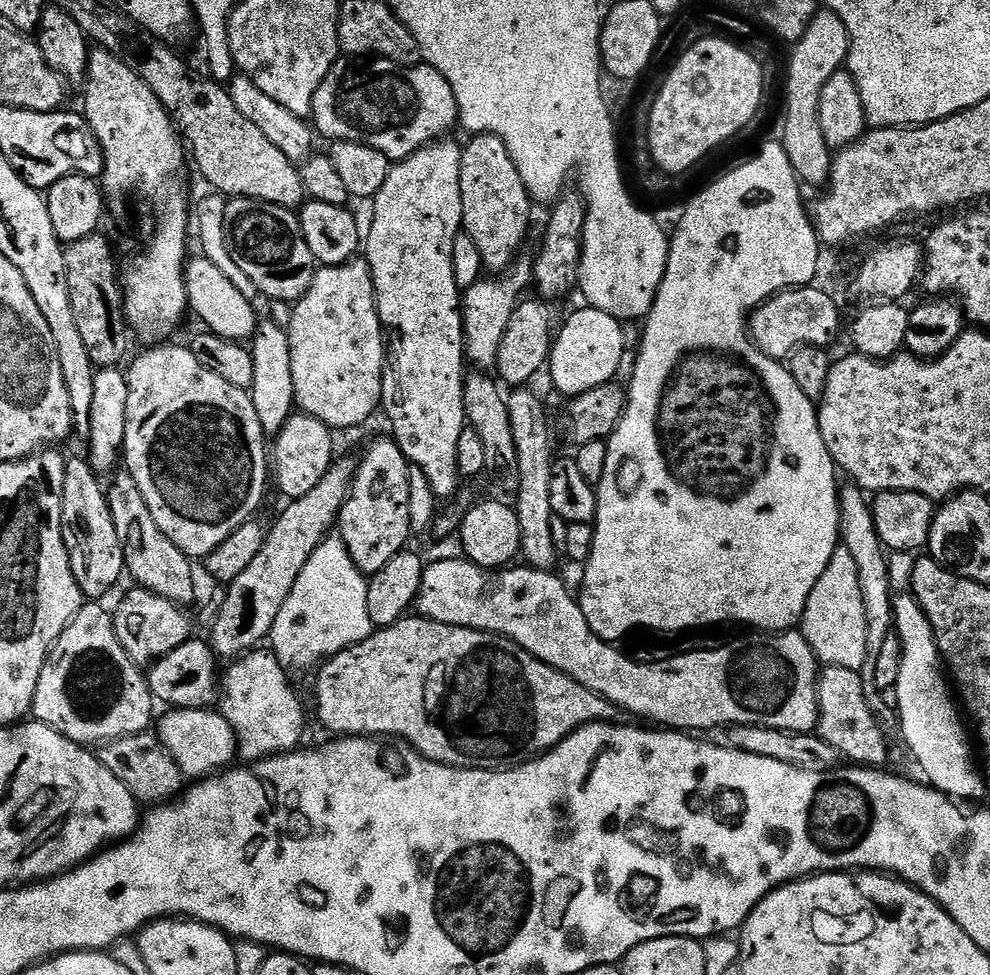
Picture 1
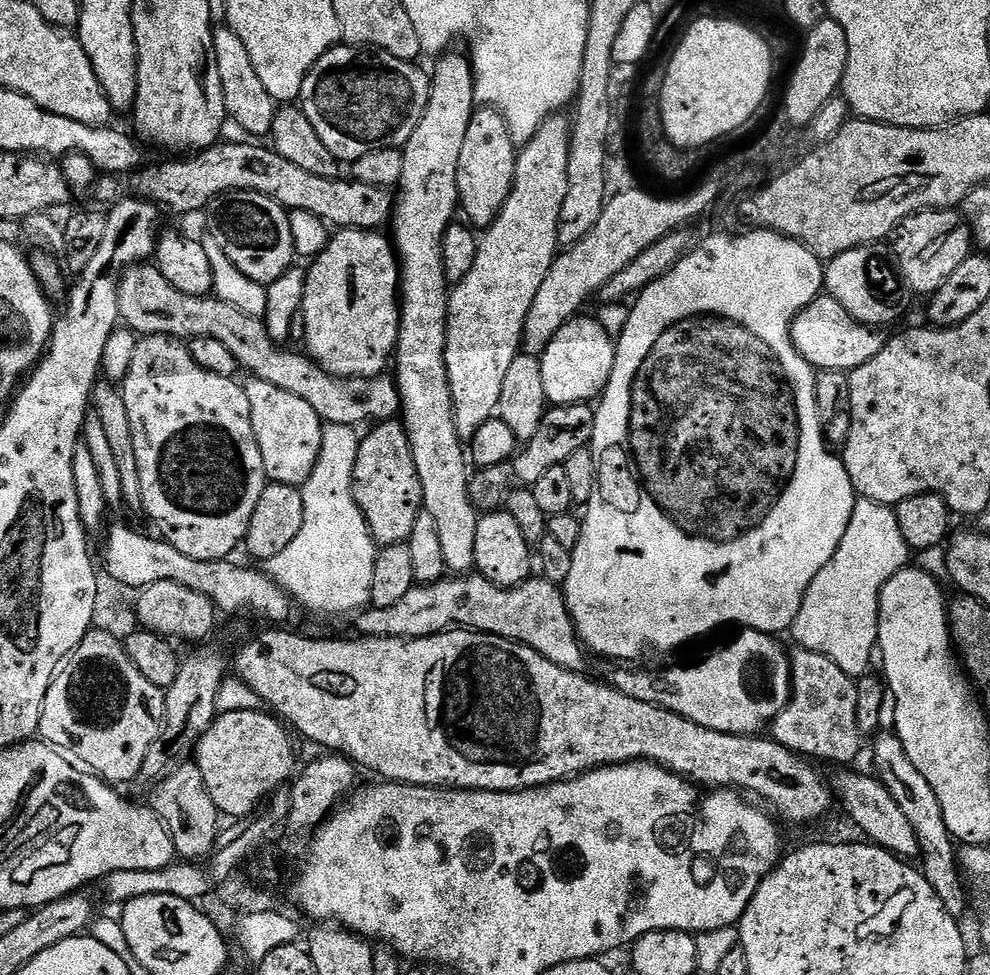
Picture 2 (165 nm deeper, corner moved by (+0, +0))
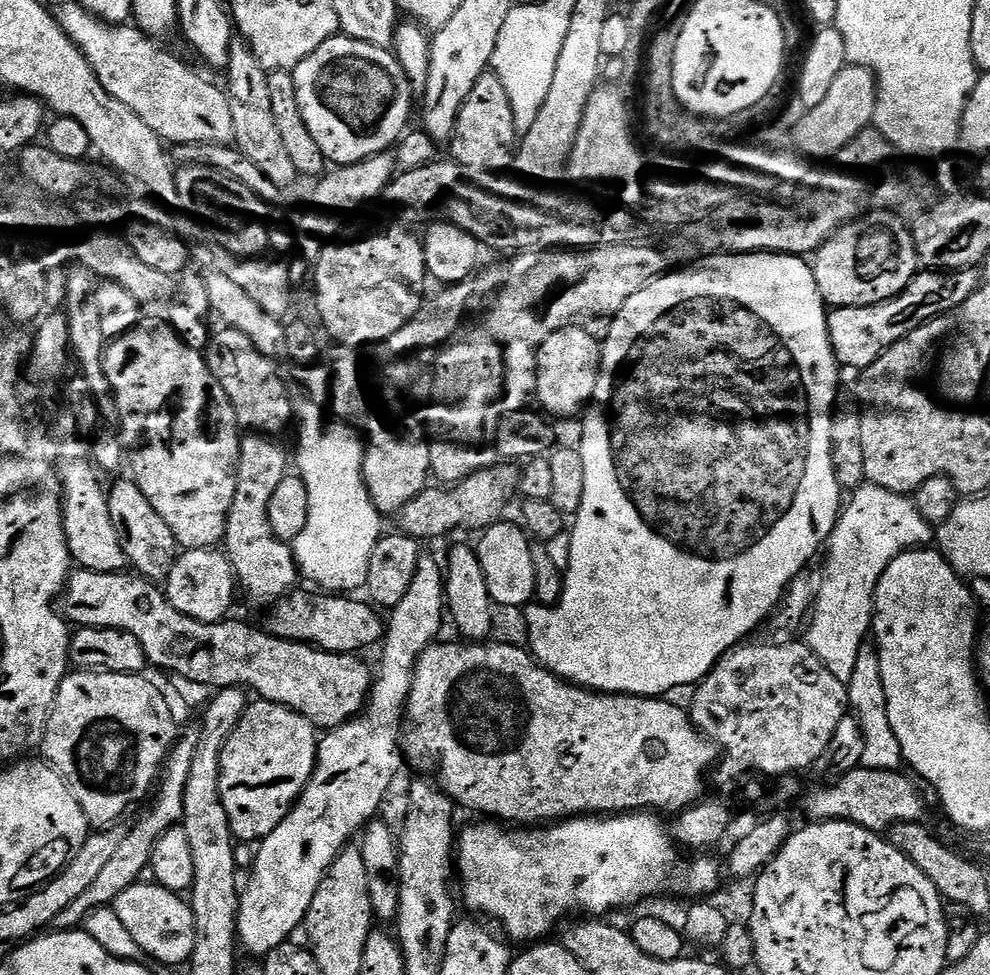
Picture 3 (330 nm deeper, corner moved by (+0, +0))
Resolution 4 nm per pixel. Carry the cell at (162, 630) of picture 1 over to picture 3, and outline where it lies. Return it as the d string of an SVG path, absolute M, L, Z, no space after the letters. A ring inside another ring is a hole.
M189 548L181 551L166 581L170 606L203 624L218 624L229 615L232 599L238 596L238 581L232 564L223 551L211 548Z

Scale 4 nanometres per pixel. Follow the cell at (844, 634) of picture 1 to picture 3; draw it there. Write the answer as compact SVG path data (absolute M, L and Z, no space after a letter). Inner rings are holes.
M865 483L864 487L858 488L855 492L851 493L849 500L852 501L850 501L849 504L847 501L847 503L843 505L840 518L836 521L836 529L832 531L831 537L826 545L828 561L824 564L824 577L821 575L818 580L816 602L812 605L810 613L810 621L812 620L812 625L809 626L808 637L806 637L806 643L808 647L812 649L813 654L824 663L826 670L830 670L830 674L834 674L834 678L838 678L838 682L842 682L845 686L850 682L854 675L854 668L858 663L859 652L864 645L866 645L866 641L869 639L872 631L872 613L876 607L876 587L882 578L882 574L890 566L890 562L894 562L894 558L898 558L904 552L923 549L925 546L931 545L934 540L933 525L928 524L926 518L922 518L922 514L918 514L915 499L909 498L907 495L890 492L885 488L878 487L877 484Z

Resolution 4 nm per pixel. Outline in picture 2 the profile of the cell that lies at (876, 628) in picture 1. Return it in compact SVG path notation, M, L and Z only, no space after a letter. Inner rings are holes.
M881 730L876 733L872 744L872 764L876 779L881 780L894 802L898 802L898 807L902 814L906 814L914 834L918 838L920 847L919 859L924 860L922 871L926 882L934 890L934 894L946 906L946 910L951 916L963 917L964 900L966 904L966 884L962 879L962 873L958 863L958 848L948 833L946 822L942 818L942 808L938 806L938 798L934 790L930 790L930 782L918 774L918 768L914 762L910 762L910 756L906 754L906 746L897 738L895 731Z

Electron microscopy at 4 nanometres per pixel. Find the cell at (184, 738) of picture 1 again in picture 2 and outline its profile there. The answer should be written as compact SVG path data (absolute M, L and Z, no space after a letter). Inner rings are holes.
M264 710L221 712L210 730L196 741L194 762L202 770L214 806L225 817L251 817L276 789L293 779L297 764L287 731L289 729L275 715Z

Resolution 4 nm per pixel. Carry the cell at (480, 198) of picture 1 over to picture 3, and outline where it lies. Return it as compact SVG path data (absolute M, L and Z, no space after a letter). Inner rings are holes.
M489 70L484 73L482 78L478 78L478 82L474 82L474 90L470 90L470 98L466 98L466 102L462 106L462 110L458 114L458 122L456 123L456 134L452 137L450 141L450 147L452 147L451 159L455 163L459 164L461 169L468 174L476 174L472 172L496 172L492 174L504 174L504 172L513 167L514 161L516 159L516 150L518 147L518 133L516 131L516 123L514 122L514 110L510 106L510 98L506 94L506 86L502 86L502 82L498 79L495 72Z

